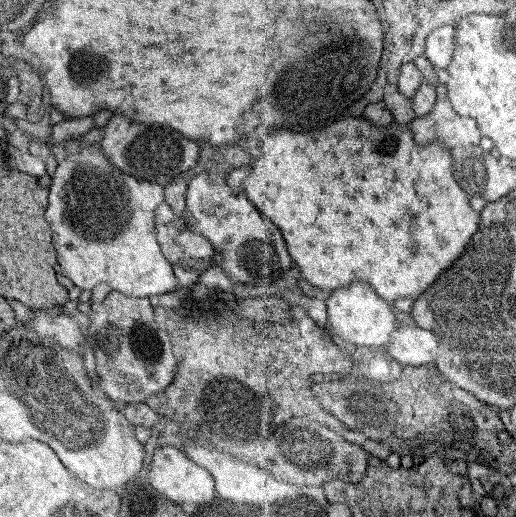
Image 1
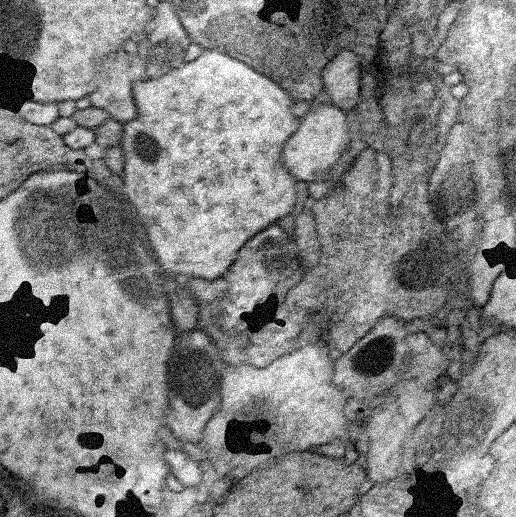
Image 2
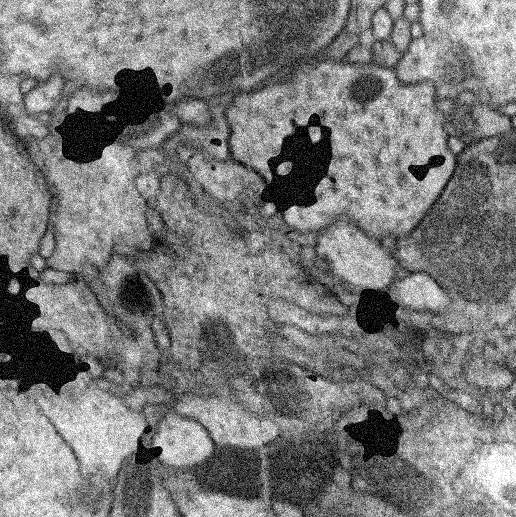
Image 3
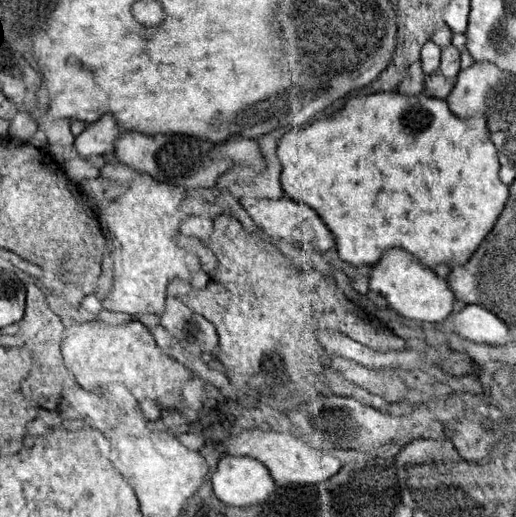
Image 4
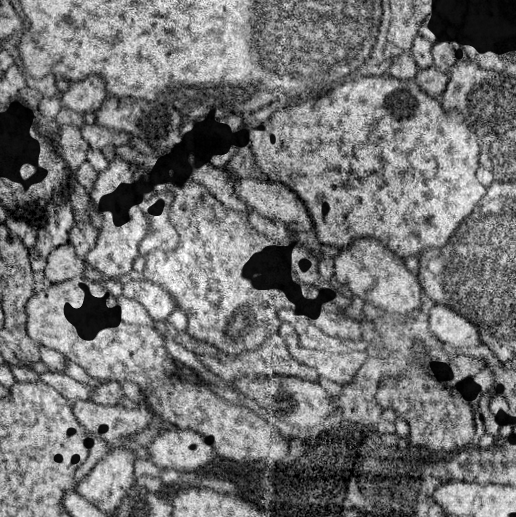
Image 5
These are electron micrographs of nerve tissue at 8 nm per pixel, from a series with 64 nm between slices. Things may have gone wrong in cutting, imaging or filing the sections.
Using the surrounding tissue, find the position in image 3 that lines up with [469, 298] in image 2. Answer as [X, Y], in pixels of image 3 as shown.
[185, 396]

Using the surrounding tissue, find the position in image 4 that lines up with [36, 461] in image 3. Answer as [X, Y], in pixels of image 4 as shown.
[97, 503]

